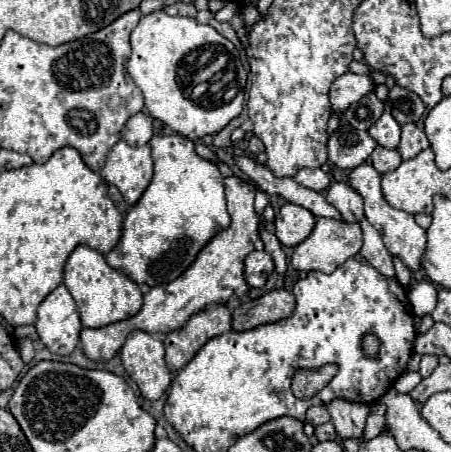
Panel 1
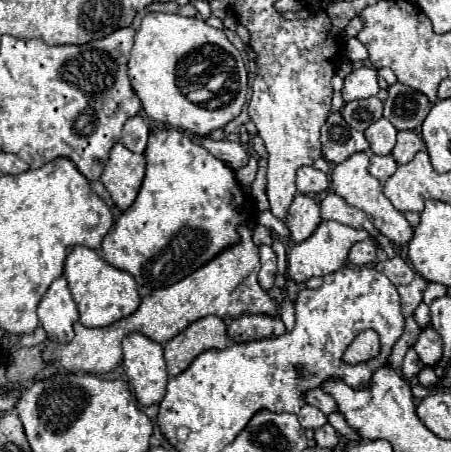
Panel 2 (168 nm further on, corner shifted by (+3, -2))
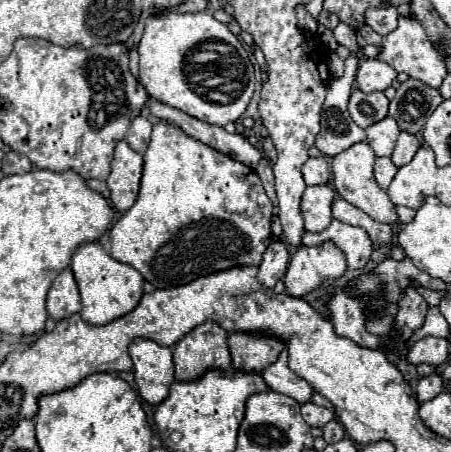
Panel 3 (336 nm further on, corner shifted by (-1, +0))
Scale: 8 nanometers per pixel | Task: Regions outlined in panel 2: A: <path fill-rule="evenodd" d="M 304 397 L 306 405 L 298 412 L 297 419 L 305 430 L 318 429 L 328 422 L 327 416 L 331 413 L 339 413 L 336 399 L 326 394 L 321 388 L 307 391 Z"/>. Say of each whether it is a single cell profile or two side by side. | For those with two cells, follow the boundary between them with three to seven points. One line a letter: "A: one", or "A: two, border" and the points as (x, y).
A: two, border (306, 404), (316, 406), (326, 416)

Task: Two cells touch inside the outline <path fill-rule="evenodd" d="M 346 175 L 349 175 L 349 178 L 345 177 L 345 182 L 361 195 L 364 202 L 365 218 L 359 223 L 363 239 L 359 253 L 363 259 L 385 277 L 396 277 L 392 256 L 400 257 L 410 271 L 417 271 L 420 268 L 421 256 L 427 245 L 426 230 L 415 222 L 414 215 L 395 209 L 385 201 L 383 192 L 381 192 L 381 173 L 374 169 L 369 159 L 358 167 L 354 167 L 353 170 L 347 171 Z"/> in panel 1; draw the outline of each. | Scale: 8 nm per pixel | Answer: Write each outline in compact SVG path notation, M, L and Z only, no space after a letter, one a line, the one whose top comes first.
M369 159L358 167L354 167L353 170L347 171L346 175L349 175L349 178L345 177L345 182L363 198L365 218L375 229L380 231L383 243L385 243L389 253L392 256L400 257L410 271L417 271L420 268L421 256L427 245L426 230L415 222L414 215L395 209L385 201L383 192L381 192L381 173L374 169Z
M363 218L359 225L362 229L363 239L363 245L359 253L361 253L363 259L373 265L385 277L396 277L392 255L385 247L380 231L375 229L366 218Z

